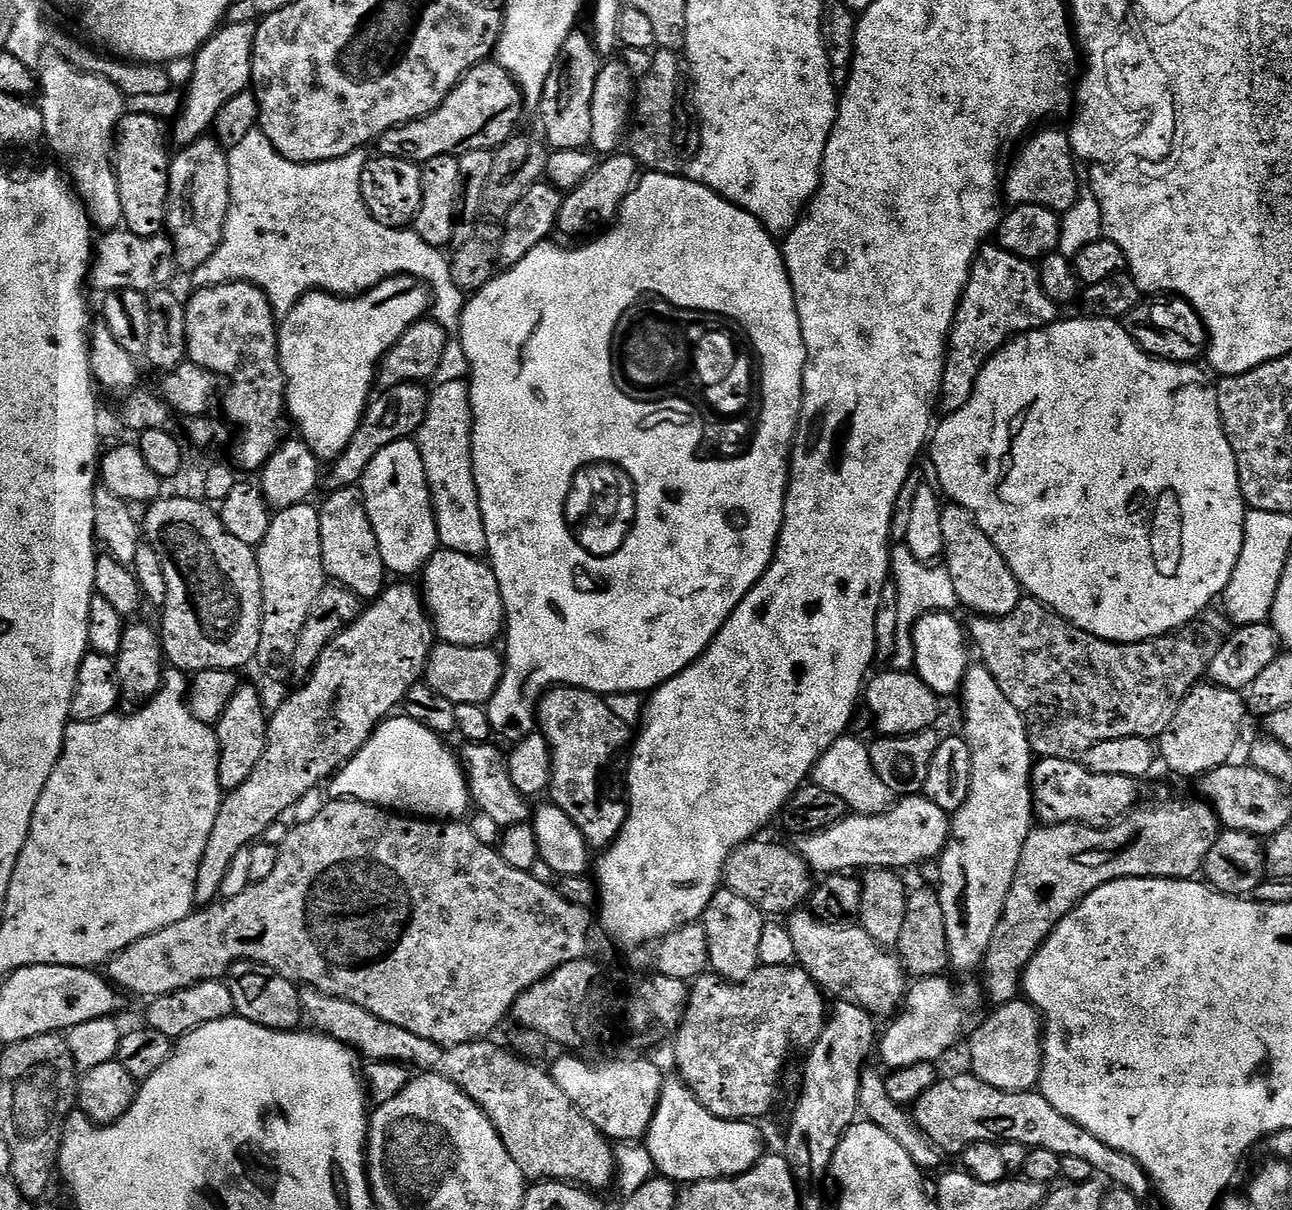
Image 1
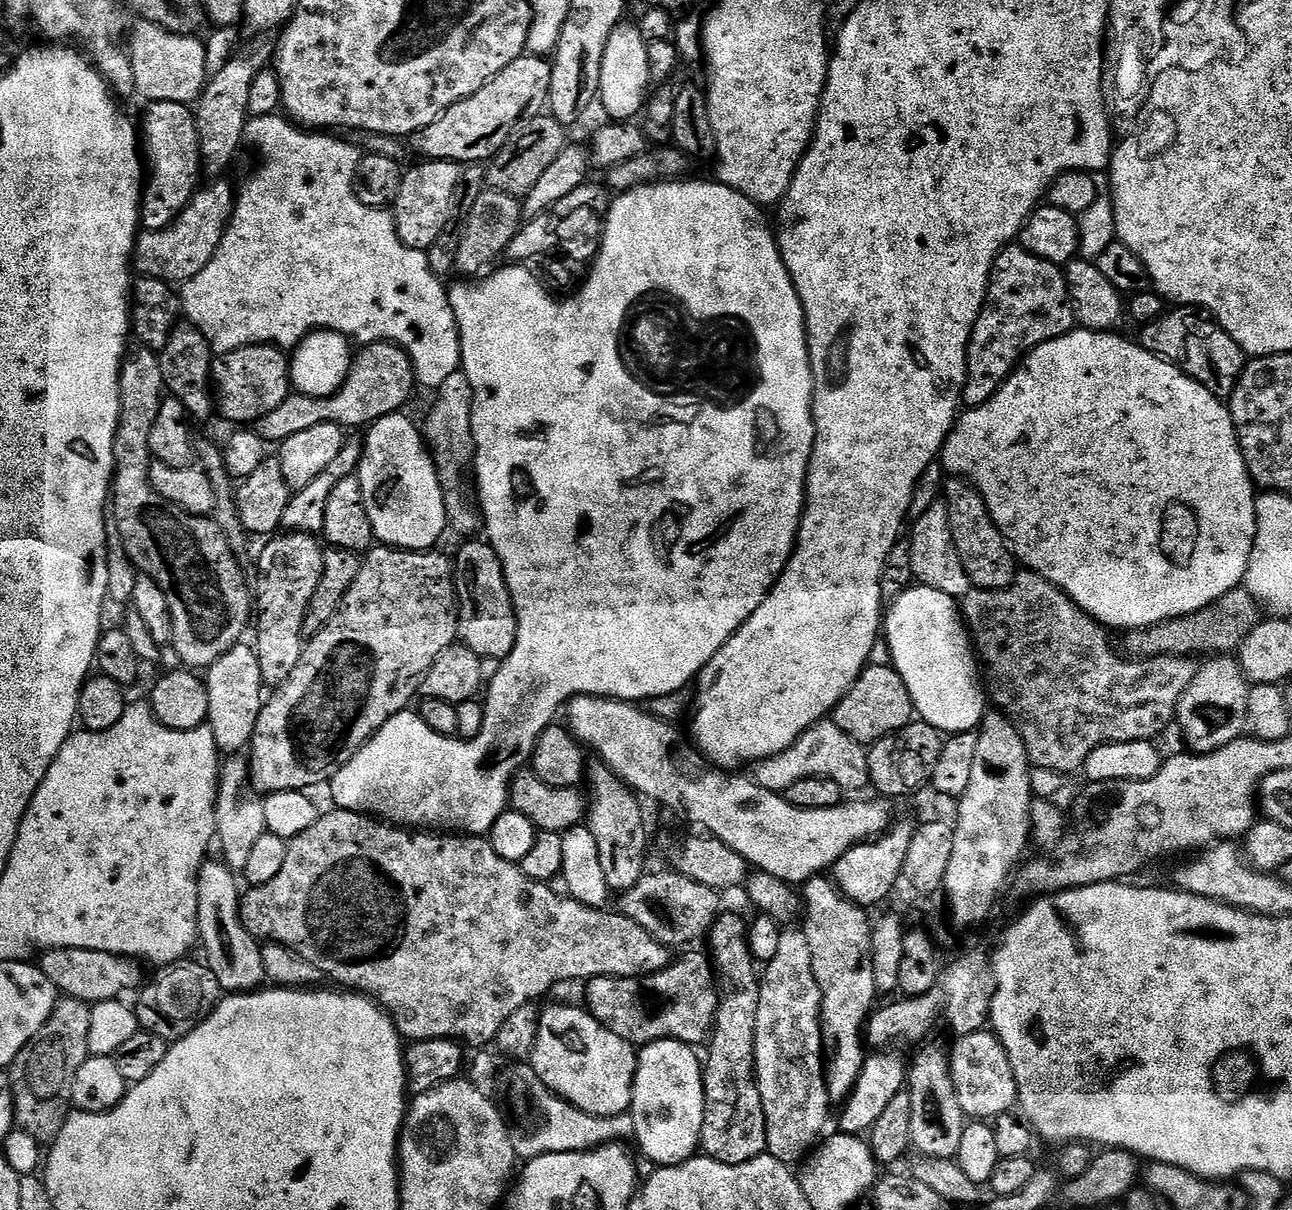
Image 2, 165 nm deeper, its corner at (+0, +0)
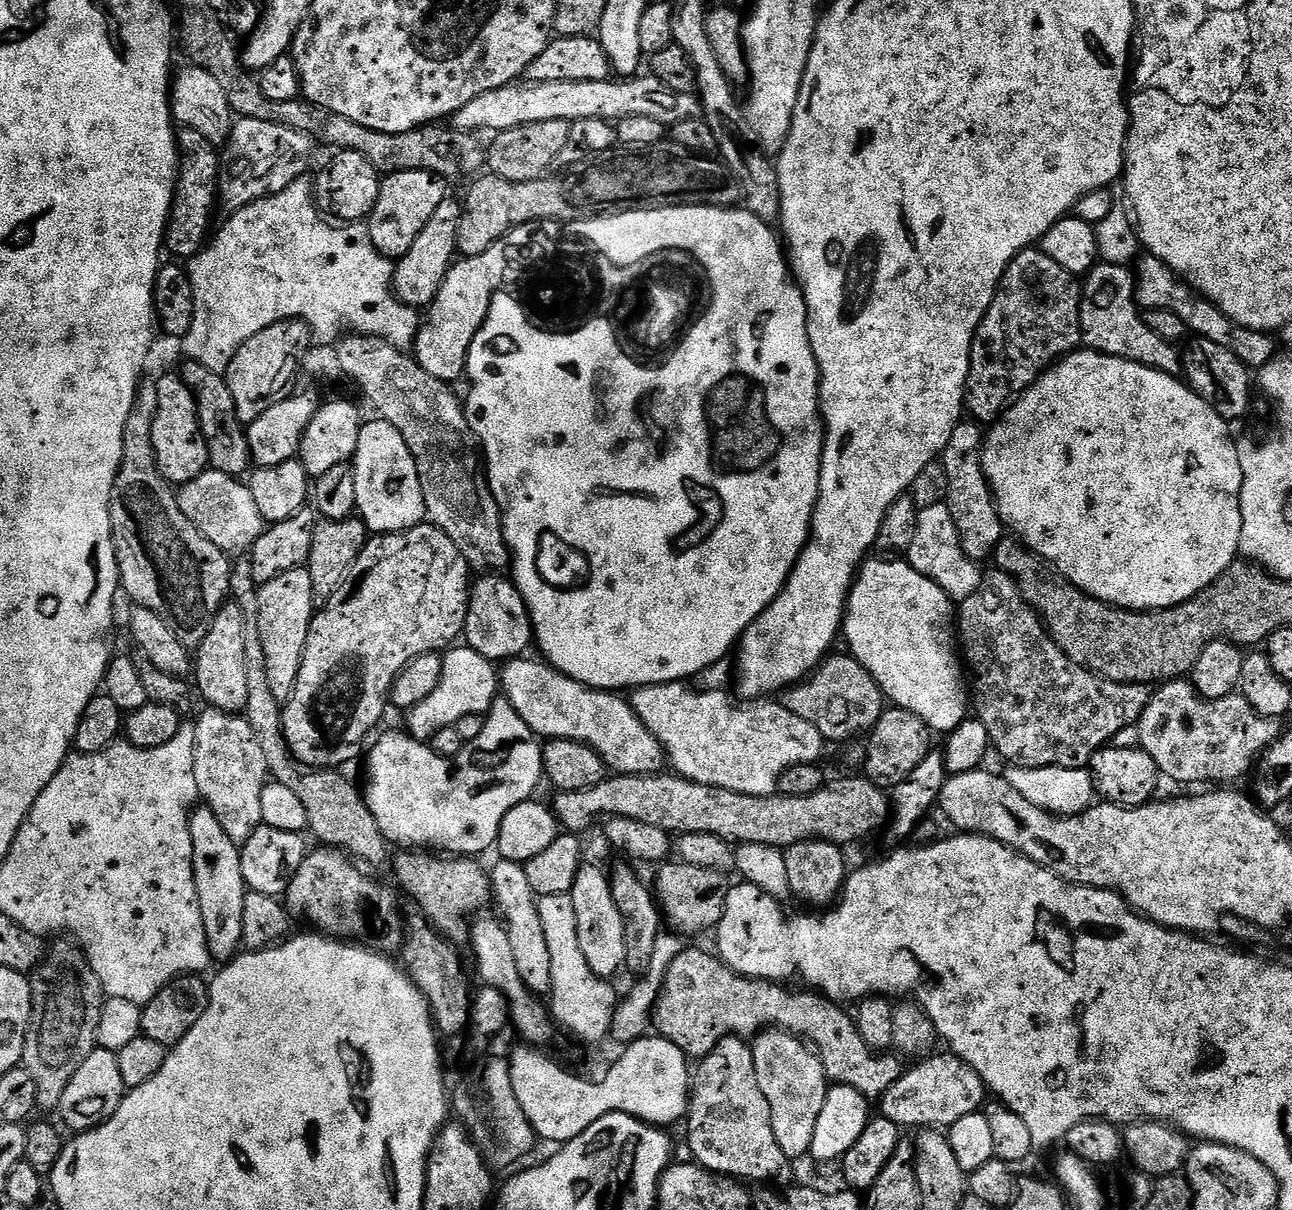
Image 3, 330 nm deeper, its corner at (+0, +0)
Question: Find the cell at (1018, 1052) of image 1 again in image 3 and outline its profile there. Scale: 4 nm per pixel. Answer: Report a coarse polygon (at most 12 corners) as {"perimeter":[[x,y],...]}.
{"perimeter":[[933,1054],[878,1101],[879,1115],[915,1130],[947,1130],[985,1107],[982,1078]]}

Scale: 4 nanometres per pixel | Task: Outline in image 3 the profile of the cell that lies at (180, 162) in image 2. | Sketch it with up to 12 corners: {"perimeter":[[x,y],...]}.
{"perimeter":[[179,133],[176,193],[164,232],[169,257],[206,247],[220,187],[220,152]]}

